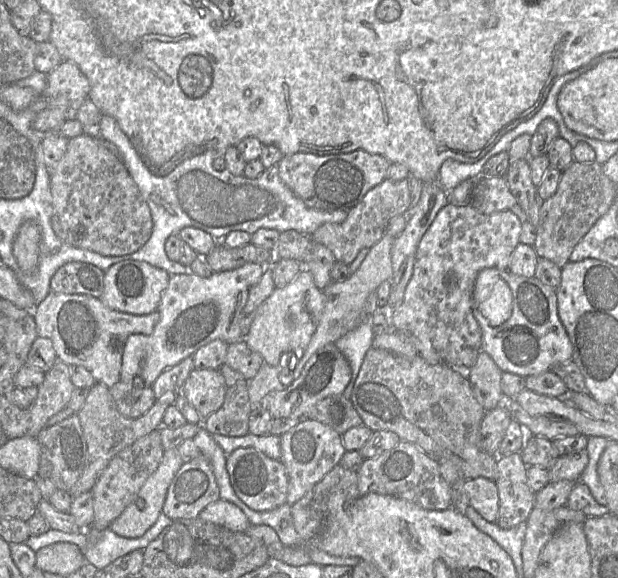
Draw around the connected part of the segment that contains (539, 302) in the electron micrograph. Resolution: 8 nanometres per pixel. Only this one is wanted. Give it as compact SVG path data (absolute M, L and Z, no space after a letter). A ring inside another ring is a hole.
M486 268L481 270L477 275L473 290L473 315L482 333L481 350L487 353L503 372L528 377L551 370L553 366L572 359L572 344L558 316L556 290L544 285L536 277L518 276L511 273L509 269ZM498 280L504 280L511 290L512 314L503 324L492 327L482 314L481 304Z

